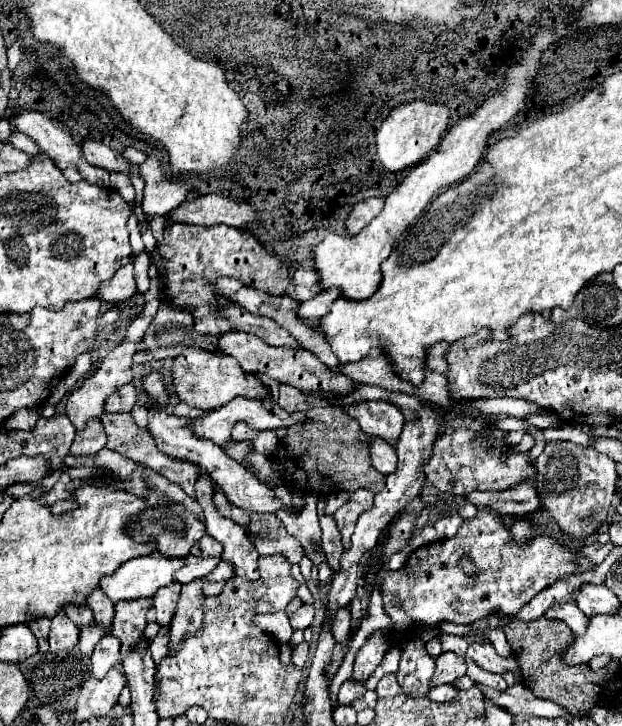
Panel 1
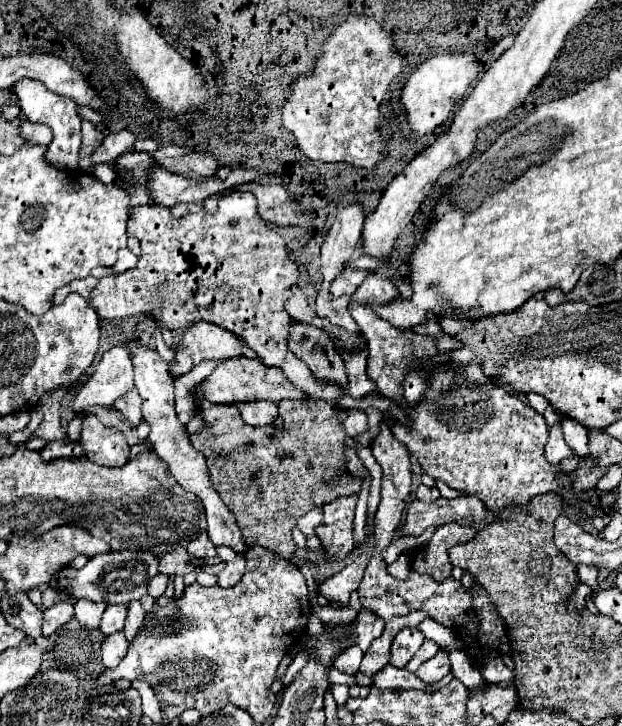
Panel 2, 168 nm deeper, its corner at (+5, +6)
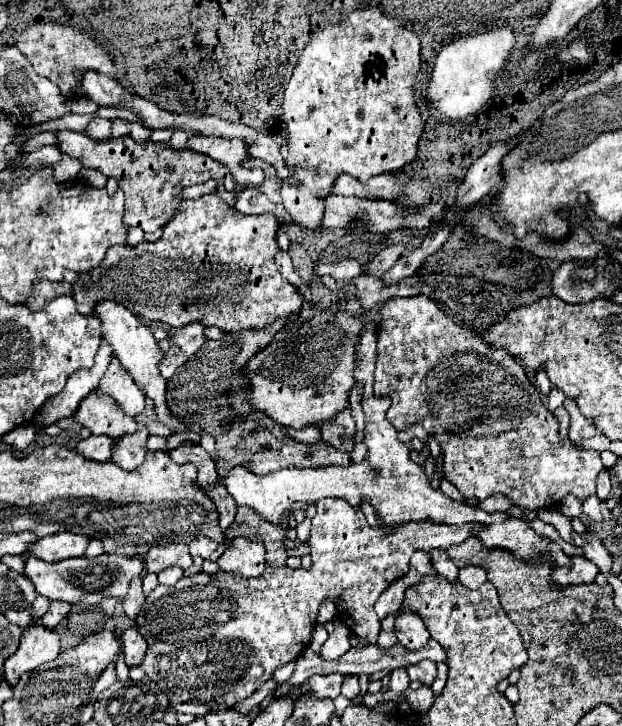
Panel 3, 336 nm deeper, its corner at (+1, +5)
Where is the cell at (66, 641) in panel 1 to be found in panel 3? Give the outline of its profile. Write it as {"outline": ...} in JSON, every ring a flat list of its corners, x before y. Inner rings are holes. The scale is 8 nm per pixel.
{"outline":[[51,601,51,603,49,603,49,611,43,615,41,623,43,623,45,627,53,629,53,627,69,613,69,609,71,609,71,605,67,605,65,601]]}

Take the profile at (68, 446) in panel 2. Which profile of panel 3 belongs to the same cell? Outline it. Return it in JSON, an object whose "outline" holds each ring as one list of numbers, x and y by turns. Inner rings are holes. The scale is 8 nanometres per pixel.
{"outline":[[91,435,89,439,83,439,79,445,77,445,77,451,85,457,85,459,91,459,91,461,99,461,99,463,107,463,111,461,111,453,115,449,115,441,101,435,101,437,95,437]]}

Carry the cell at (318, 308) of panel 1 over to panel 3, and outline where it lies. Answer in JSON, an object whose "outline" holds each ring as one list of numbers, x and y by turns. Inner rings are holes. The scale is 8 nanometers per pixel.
{"outline":[[393,243,387,249,383,249,373,261,371,267,365,271,365,275,373,275,373,277,381,277,399,257,401,253,407,249,407,243]]}

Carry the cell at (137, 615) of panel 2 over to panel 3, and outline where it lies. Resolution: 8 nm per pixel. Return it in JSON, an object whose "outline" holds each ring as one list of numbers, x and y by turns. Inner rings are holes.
{"outline":[[143,573,131,581,129,593,127,593,127,597,123,597,123,609,125,609,125,613,129,617,137,617,141,605,145,603,145,595,141,591,141,583,143,583]]}

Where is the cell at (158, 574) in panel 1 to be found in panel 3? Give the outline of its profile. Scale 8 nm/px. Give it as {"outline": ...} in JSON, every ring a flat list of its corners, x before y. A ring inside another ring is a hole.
{"outline":[[29,555,25,559,25,571,23,575,31,579,31,583,35,585,35,591,43,597,59,599,59,601,67,601,71,605,79,605,79,607,91,607,95,603,99,603,105,597,119,597,123,599,127,595,129,583,135,575,139,575,143,571,145,563,141,559,135,557,123,557,123,555,99,555,99,557,71,557,71,559,63,559,63,561,43,561,35,555]]}

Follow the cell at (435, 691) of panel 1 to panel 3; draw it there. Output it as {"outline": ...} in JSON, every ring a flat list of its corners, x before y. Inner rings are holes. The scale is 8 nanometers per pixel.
{"outline":[[333,673,333,675,313,675,301,685,301,695,313,695,317,699,335,699,341,695,341,681,343,675]]}

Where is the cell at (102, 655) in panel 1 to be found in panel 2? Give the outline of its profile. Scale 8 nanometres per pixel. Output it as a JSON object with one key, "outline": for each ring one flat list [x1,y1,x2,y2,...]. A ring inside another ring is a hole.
{"outline":[[115,632,109,636,103,636,101,640,101,662,105,668,115,668,121,658,127,654,129,642,125,640,123,632]]}

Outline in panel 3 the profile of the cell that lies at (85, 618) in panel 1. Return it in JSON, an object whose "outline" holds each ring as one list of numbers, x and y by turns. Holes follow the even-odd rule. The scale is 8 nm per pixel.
{"outline":[[37,595,37,599,33,601,33,611,31,611,31,617,33,619,41,619,49,609,49,599,43,597,43,595]]}

